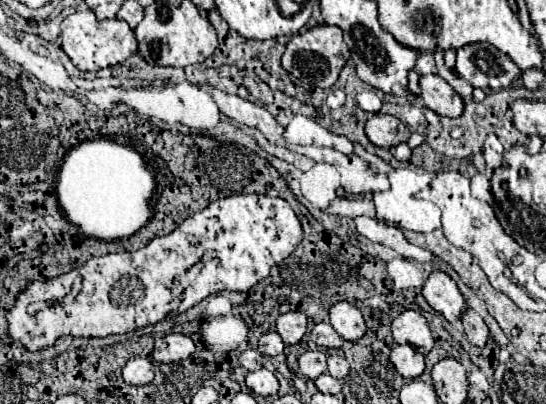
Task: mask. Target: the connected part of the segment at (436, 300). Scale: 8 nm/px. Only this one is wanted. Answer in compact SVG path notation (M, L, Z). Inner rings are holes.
M433 272L423 286L423 296L433 310L445 316L449 322L461 320L463 310L467 308L463 294L457 284L445 272Z

